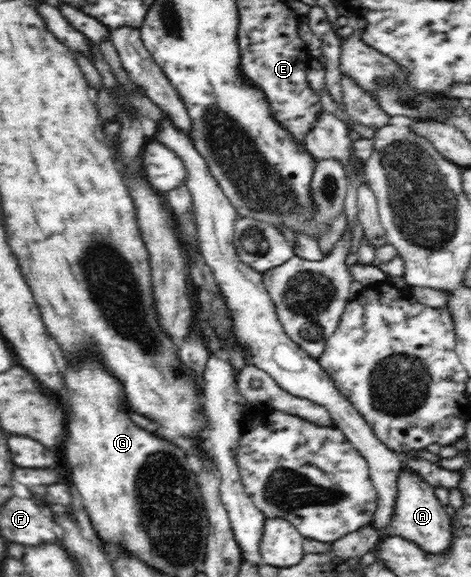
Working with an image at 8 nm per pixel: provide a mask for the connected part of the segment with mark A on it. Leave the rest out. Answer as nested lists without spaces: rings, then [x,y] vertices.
[[[403,466],[397,474],[394,512],[389,527],[379,530],[380,539],[397,536],[412,541],[429,553],[443,553],[450,548],[453,535],[452,518],[445,512],[443,505],[435,495],[434,487],[414,469]]]

